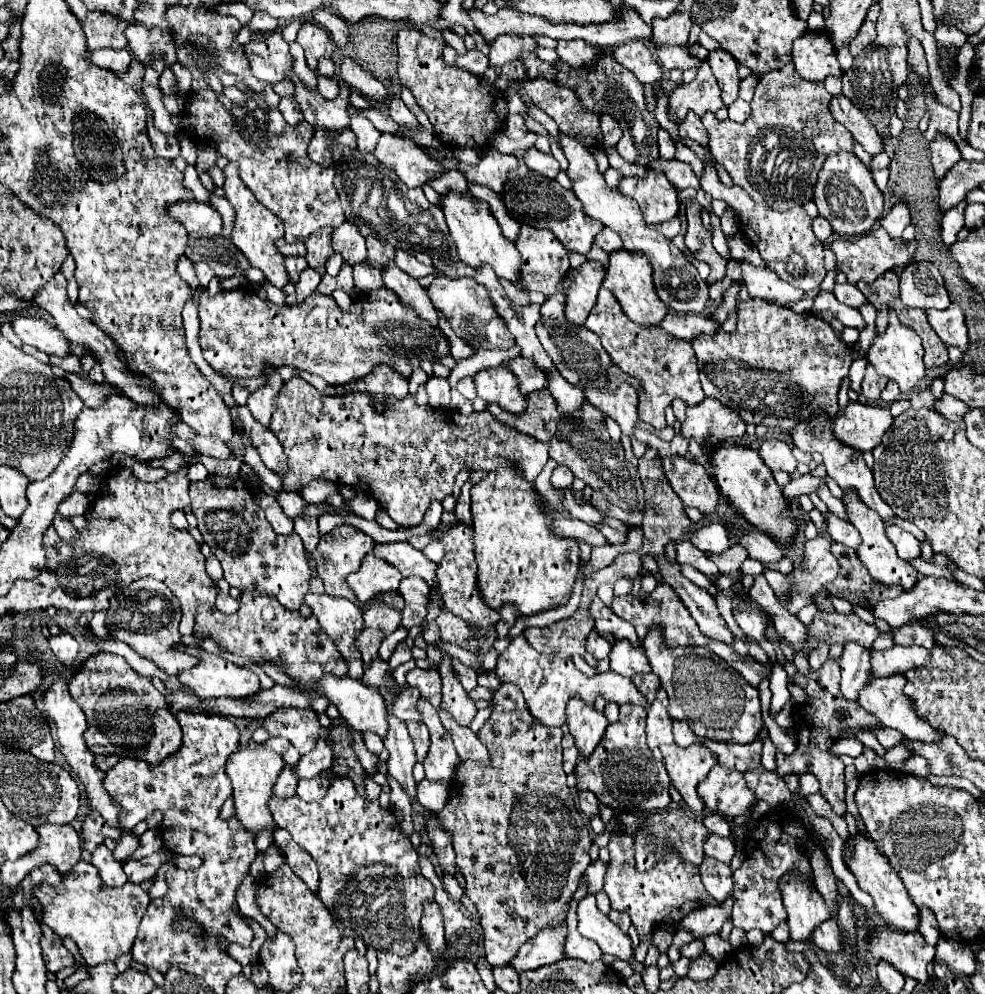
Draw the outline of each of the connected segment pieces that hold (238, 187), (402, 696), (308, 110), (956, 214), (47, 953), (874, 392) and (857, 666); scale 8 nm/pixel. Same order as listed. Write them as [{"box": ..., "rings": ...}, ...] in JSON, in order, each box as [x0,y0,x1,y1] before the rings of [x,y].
[{"box":[224,162,288,288],"rings":[[[230,162],[224,168],[224,194],[228,198],[228,202],[234,206],[236,216],[234,216],[234,228],[232,228],[232,242],[244,252],[244,256],[250,260],[250,264],[258,270],[262,270],[268,278],[268,282],[276,288],[284,288],[288,284],[288,274],[284,268],[284,258],[280,256],[280,252],[276,250],[274,242],[284,236],[284,224],[278,216],[270,214],[270,210],[266,210],[266,206],[262,206],[254,194],[244,186],[244,182],[238,176],[238,166],[234,162]]]},{"box":[394,688,422,722],"rings":[[[404,688],[394,702],[394,714],[398,714],[398,718],[404,722],[408,720],[420,722],[422,716],[418,716],[418,708],[416,708],[418,700],[420,700],[418,688]]]},{"box":[286,70,352,130],"rings":[[[286,70],[286,80],[290,80],[294,84],[294,100],[300,104],[302,114],[310,126],[314,126],[314,128],[326,126],[328,130],[350,128],[350,118],[348,118],[348,110],[346,110],[350,104],[350,94],[352,94],[350,86],[342,84],[338,98],[328,102],[316,90],[308,88],[294,74],[294,70]]]},{"box":[940,202,966,248],"rings":[[[966,202],[954,206],[952,210],[948,210],[942,216],[942,222],[940,222],[940,238],[942,238],[944,246],[948,246],[948,248],[956,242],[956,234],[964,228],[964,208],[966,208]]]},{"box":[42,924,74,972],"rings":[[[42,924],[42,954],[44,954],[44,962],[46,962],[46,968],[50,972],[58,972],[62,968],[68,968],[74,964],[74,956],[72,952],[62,944],[62,940],[52,934],[52,930],[48,930],[48,926]]]},{"box":[862,364,886,400],"rings":[[[868,364],[868,368],[866,368],[866,378],[862,380],[862,396],[864,398],[868,398],[868,400],[878,400],[880,398],[880,392],[884,390],[884,386],[886,386],[886,378],[882,378],[882,376],[878,376],[876,372],[874,372],[874,368]]]},{"box":[840,644,870,700],"rings":[[[846,644],[844,654],[840,658],[840,692],[846,700],[856,700],[858,692],[868,684],[870,680],[870,652],[866,648],[860,648],[856,644]]]}]

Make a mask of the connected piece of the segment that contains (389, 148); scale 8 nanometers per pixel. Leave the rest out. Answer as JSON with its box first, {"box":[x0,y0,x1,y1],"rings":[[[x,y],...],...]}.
{"box":[374,134,446,188],"rings":[[[392,134],[380,136],[374,154],[378,162],[390,166],[390,170],[394,170],[396,176],[408,188],[420,188],[426,180],[446,172],[436,160],[426,156],[426,152],[418,148],[412,140],[398,138]]]}

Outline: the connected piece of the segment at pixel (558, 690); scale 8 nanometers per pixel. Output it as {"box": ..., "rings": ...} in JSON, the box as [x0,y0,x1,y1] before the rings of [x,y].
{"box":[496,636,646,726],"rings":[[[518,636],[510,642],[508,650],[500,654],[496,674],[500,682],[512,682],[516,684],[524,698],[526,704],[532,712],[534,718],[538,718],[544,726],[564,726],[566,724],[566,704],[572,696],[580,696],[584,702],[594,704],[596,696],[604,696],[606,702],[616,702],[616,704],[638,704],[646,706],[644,696],[636,690],[630,678],[620,676],[612,670],[604,674],[596,674],[594,678],[586,678],[570,658],[562,658],[558,654],[540,654],[536,652],[524,636]]]}

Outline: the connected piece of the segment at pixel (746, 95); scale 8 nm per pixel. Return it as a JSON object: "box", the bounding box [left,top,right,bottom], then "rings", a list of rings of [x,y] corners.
{"box":[740,74,758,102],"rings":[[[750,74],[748,78],[744,78],[744,80],[740,82],[740,98],[746,100],[746,102],[750,102],[752,96],[754,96],[756,86],[758,86],[758,76],[756,76],[756,74]]]}

